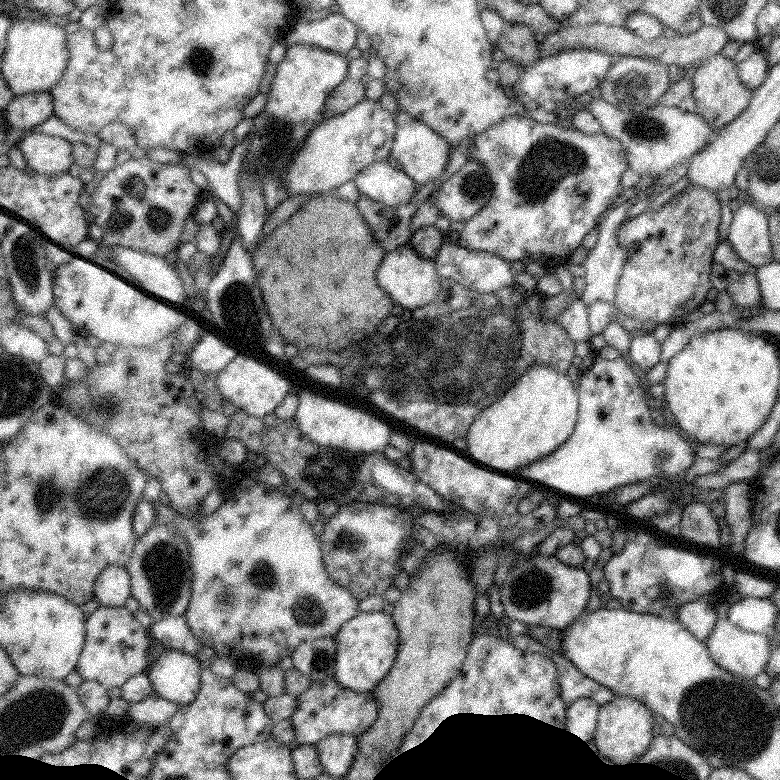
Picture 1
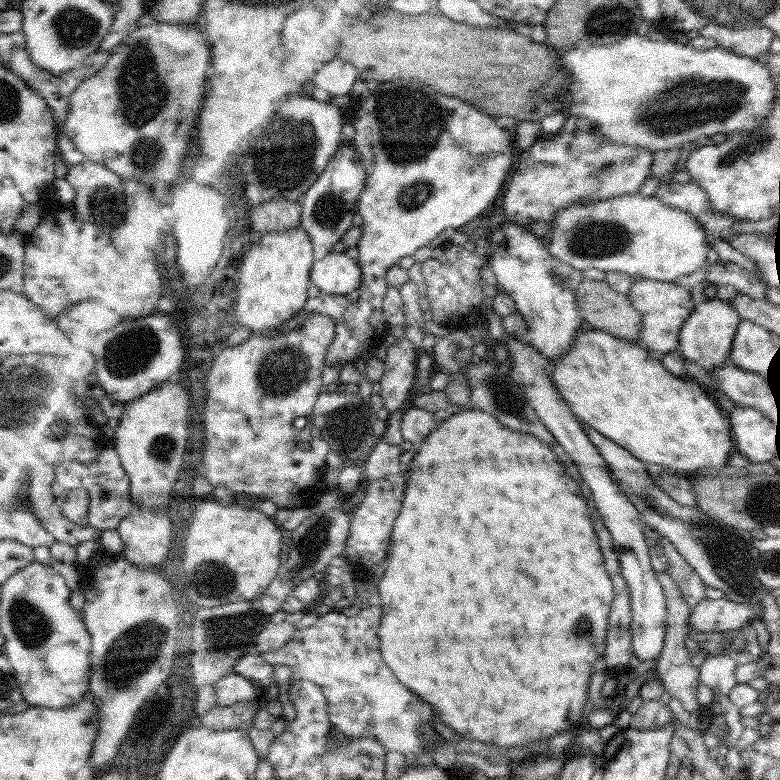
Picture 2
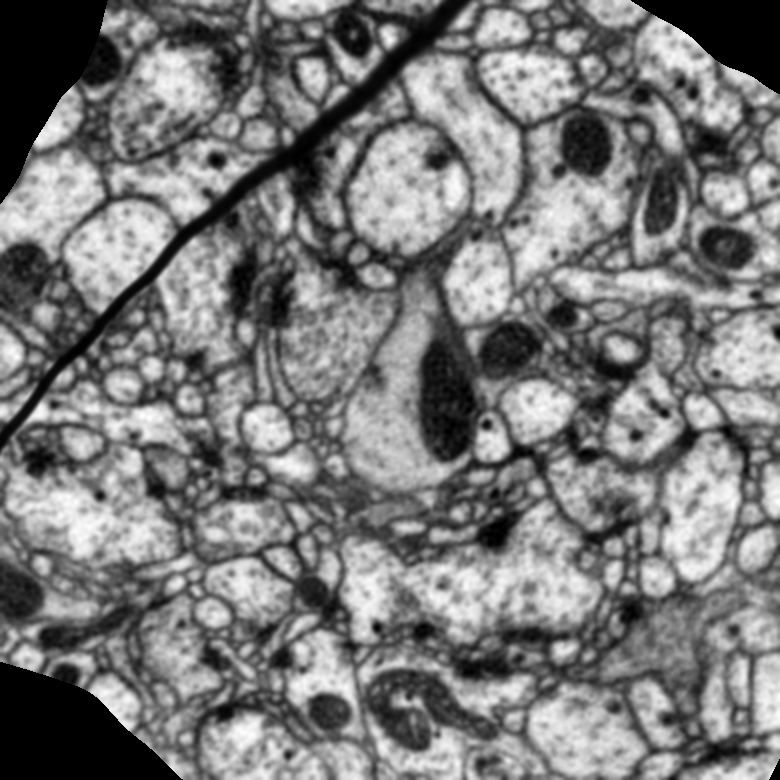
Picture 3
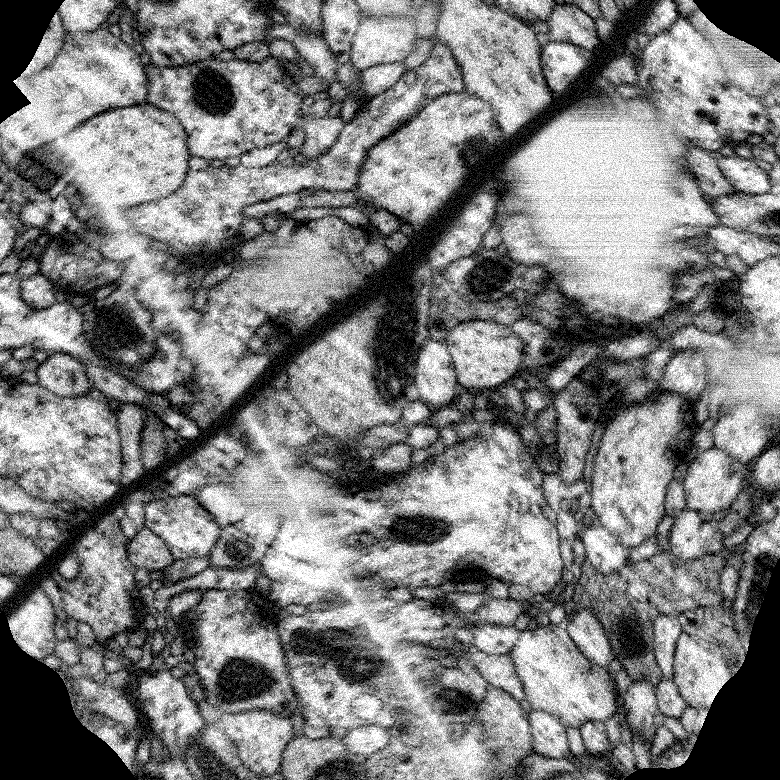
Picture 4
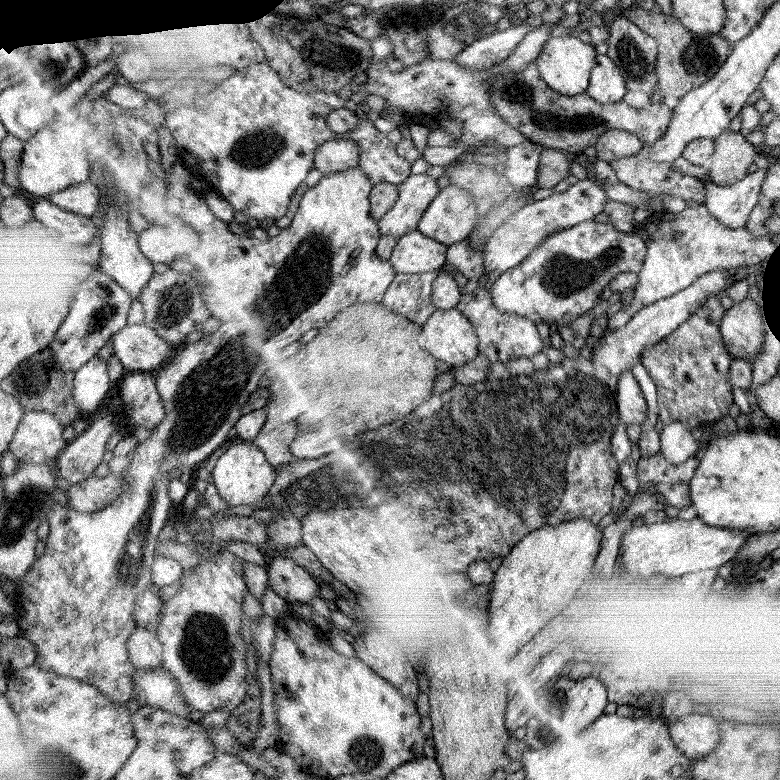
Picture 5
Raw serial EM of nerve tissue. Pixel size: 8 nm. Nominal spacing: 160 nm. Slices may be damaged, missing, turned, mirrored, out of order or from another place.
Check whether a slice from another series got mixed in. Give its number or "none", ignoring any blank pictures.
2

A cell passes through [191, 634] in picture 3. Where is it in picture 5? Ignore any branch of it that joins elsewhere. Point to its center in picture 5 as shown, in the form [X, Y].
[571, 124]

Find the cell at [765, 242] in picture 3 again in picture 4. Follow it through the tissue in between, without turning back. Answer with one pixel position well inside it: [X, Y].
[768, 213]

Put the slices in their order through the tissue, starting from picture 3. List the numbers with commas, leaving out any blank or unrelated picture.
3, 4, 5, 1

